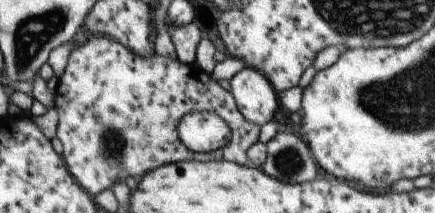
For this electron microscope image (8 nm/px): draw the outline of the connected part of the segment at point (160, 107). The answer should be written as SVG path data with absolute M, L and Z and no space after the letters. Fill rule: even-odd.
M105 36L90 37L82 40L70 55L64 73L58 78L56 108L58 113L57 138L62 144L62 157L66 166L74 175L78 185L91 196L112 189L118 181L125 181L130 176L135 180L144 177L144 173L168 164L193 160L194 162L228 161L239 165L247 165L246 149L258 138L258 125L246 121L237 111L232 95L222 89L217 81L200 66L193 63L187 65L177 59L168 59L156 54L150 57L138 57L130 53L115 40ZM190 111L212 111L230 129L230 139L224 148L212 152L190 152L181 145L176 137L176 125L182 115Z

